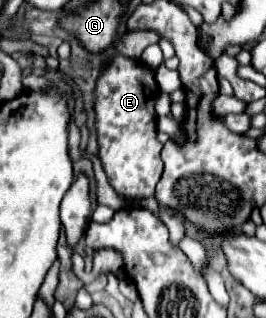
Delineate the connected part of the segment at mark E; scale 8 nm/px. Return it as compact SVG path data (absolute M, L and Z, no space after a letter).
M117 54L107 66L107 70L99 76L95 88L97 140L101 162L115 192L129 198L153 196L163 172L163 144L157 140L157 118L154 109L157 82L153 76L153 70L149 70L143 62Z

